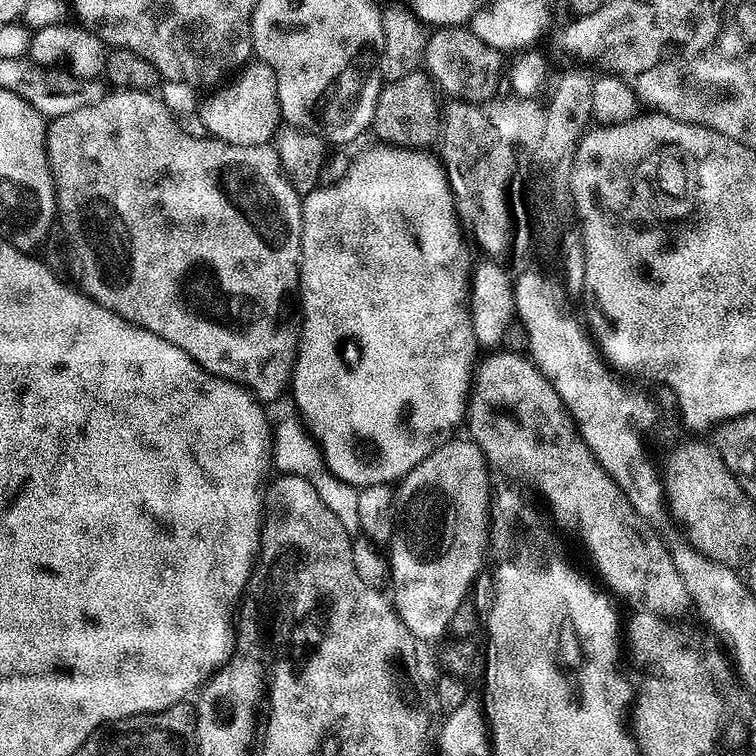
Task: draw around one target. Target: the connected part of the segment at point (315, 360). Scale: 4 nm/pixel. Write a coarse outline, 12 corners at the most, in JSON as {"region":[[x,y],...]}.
{"region":[[443,163],[303,197],[290,397],[391,485],[466,420],[472,256]]}

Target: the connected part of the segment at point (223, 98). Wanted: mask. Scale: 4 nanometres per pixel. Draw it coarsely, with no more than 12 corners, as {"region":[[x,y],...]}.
{"region":[[245,64],[205,96],[209,137],[269,143],[282,127],[278,86]]}

